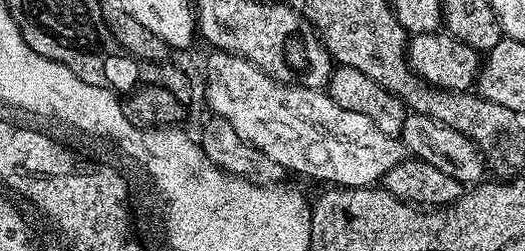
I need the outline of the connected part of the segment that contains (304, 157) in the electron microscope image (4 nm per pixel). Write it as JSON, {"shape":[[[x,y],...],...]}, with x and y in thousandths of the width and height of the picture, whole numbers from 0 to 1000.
{"shape":[[[423,203],[404,215],[394,243],[394,402],[402,414],[400,446],[429,474],[451,522],[451,538],[459,538],[459,554],[512,618],[520,649],[535,649],[549,693],[602,705],[638,745],[697,753],[728,725],[733,693],[770,637],[771,598],[760,546],[743,546],[733,538],[733,522],[718,522],[718,506],[710,506],[695,458],[680,458],[680,442],[657,442],[657,426],[642,426],[642,410],[634,410],[630,382],[615,355],[545,339],[463,227]]]}

